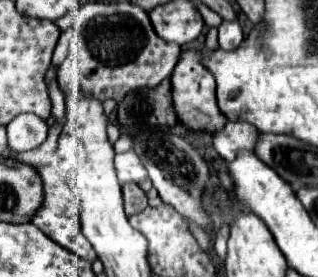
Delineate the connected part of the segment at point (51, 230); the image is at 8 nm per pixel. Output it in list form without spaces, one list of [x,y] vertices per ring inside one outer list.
[[[38,167],[38,173],[40,173],[42,181],[44,181],[44,203],[42,203],[42,207],[38,209],[38,213],[34,215],[32,223],[34,223],[44,235],[48,235],[52,241],[56,241],[58,245],[62,245],[64,249],[68,249],[68,251],[80,255],[80,257],[86,259],[86,261],[96,261],[98,257],[96,257],[94,249],[90,247],[88,239],[82,235],[82,227],[80,227],[80,223],[78,223],[78,211],[76,211],[76,203],[74,203],[72,191],[70,191],[62,181],[56,179],[52,167]]]

